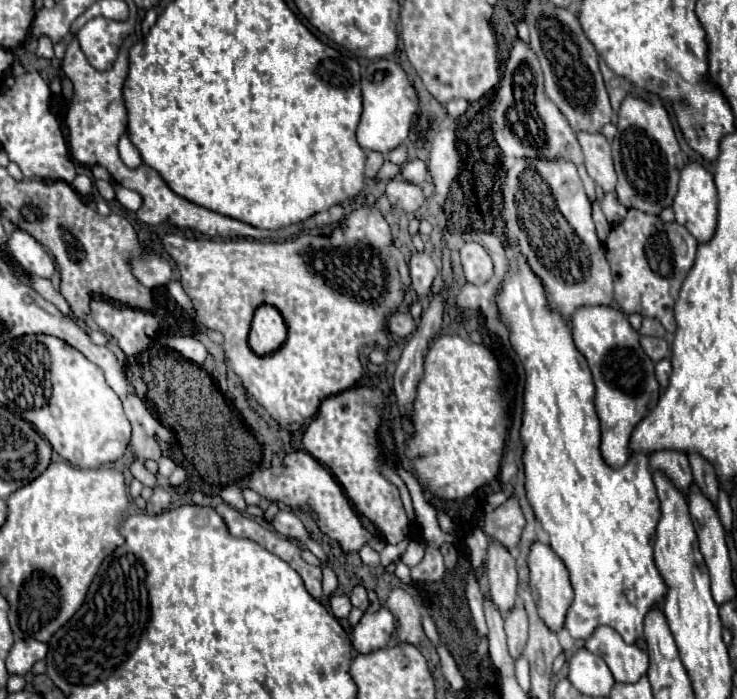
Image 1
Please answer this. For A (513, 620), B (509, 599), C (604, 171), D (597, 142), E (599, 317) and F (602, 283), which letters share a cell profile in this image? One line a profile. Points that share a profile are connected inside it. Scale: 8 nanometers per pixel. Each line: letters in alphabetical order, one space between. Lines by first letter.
A
B
C D
E
F

